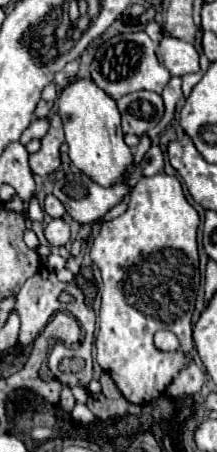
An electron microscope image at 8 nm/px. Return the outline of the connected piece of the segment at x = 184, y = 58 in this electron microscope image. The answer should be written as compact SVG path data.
M165 34L159 44L159 52L171 76L185 76L189 72L199 72L199 54L193 48L193 44Z

